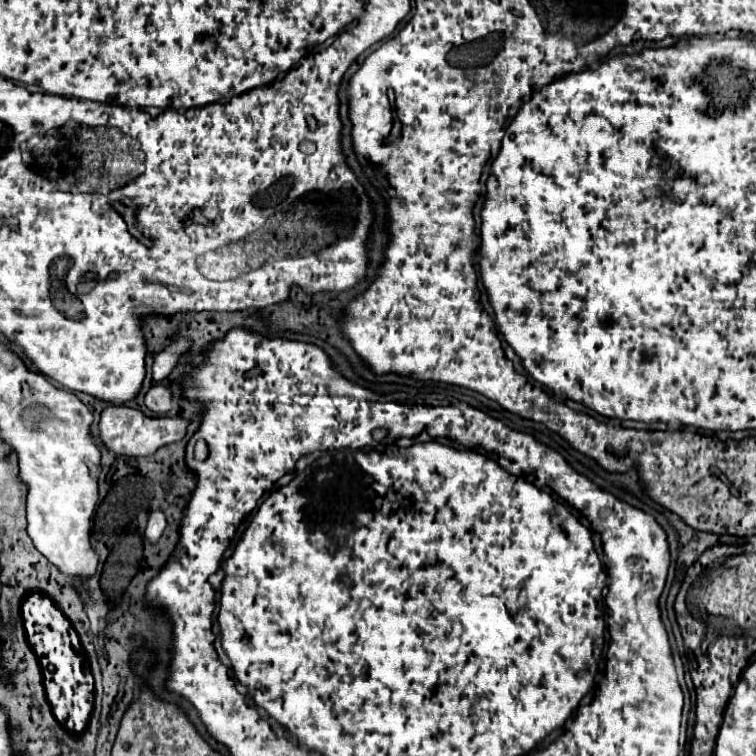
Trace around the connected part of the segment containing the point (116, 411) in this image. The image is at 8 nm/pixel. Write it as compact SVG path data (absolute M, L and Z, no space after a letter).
M127 406L105 408L103 414L101 414L101 422L99 422L103 444L111 452L125 454L125 456L149 456L157 448L181 440L187 434L187 426L189 426L189 420L185 420L181 416L177 416L177 418L169 418L169 416L147 418L143 412L127 408Z

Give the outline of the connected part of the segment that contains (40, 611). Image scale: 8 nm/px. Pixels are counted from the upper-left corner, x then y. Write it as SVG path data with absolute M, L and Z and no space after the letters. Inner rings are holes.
M39 592L29 594L25 598L21 606L21 614L25 620L29 644L43 668L43 686L55 718L69 733L74 735L83 733L93 710L93 674L89 664L85 664L87 656L77 638L77 632L73 630L71 622L55 608L55 604Z

